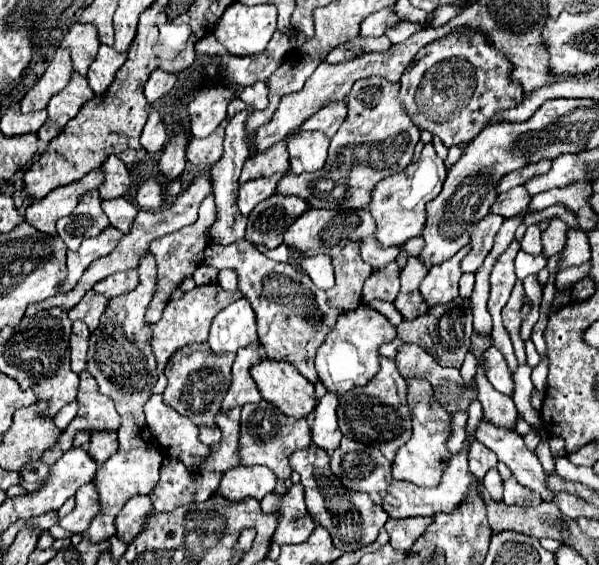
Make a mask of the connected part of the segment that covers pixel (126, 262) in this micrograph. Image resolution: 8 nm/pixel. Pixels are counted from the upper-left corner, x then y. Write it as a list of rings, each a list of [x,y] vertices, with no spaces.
[[[202,174],[200,178],[194,180],[194,184],[192,184],[182,196],[176,198],[176,202],[168,204],[166,208],[156,210],[156,212],[140,210],[138,216],[136,216],[134,222],[132,222],[130,232],[122,236],[122,240],[120,240],[120,244],[116,246],[116,250],[112,250],[108,256],[104,256],[104,258],[100,258],[100,260],[94,260],[94,262],[86,268],[84,276],[78,280],[78,284],[76,284],[70,292],[56,294],[54,298],[48,298],[48,300],[44,300],[44,302],[40,302],[40,304],[36,304],[36,306],[30,306],[26,314],[28,314],[28,316],[34,316],[34,314],[38,314],[40,310],[48,310],[48,308],[52,308],[52,306],[58,306],[58,308],[62,308],[64,312],[68,312],[70,308],[74,308],[74,306],[80,302],[80,298],[84,296],[84,292],[92,290],[92,286],[94,286],[96,282],[100,282],[102,278],[106,278],[106,276],[110,276],[110,274],[116,274],[116,272],[122,272],[122,270],[136,268],[140,256],[148,250],[148,244],[150,244],[152,240],[156,240],[156,238],[160,238],[160,236],[166,236],[166,234],[172,234],[172,232],[178,232],[180,228],[184,228],[184,226],[196,222],[200,202],[202,202],[210,192],[212,192],[212,180],[210,180],[208,174]]]

